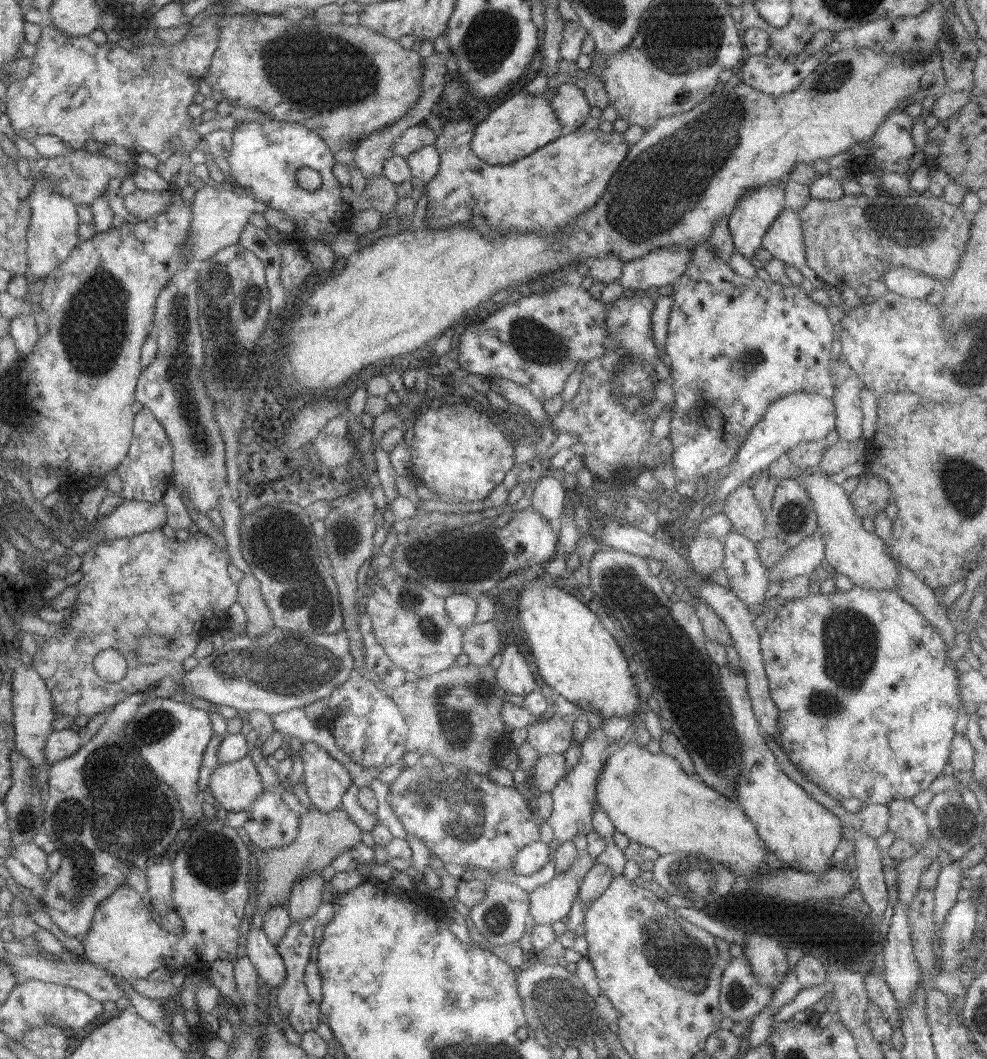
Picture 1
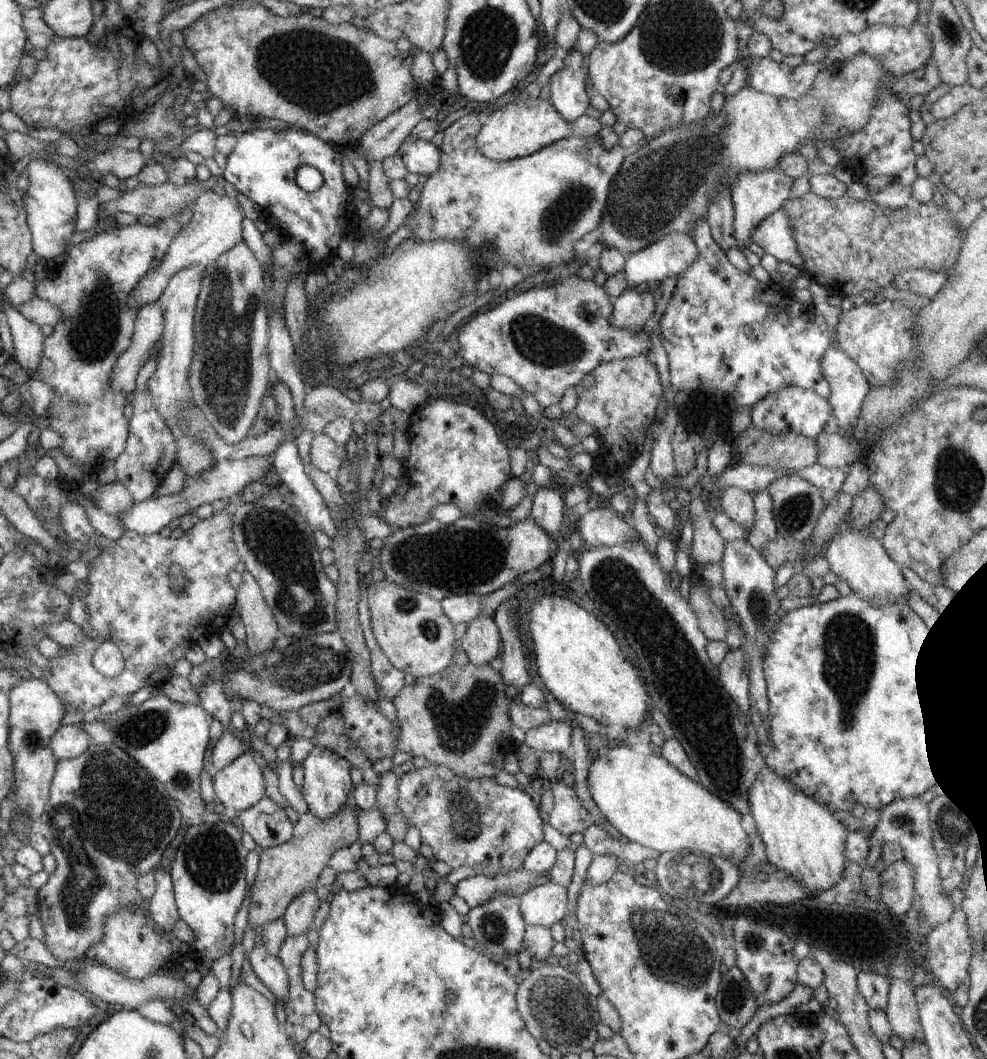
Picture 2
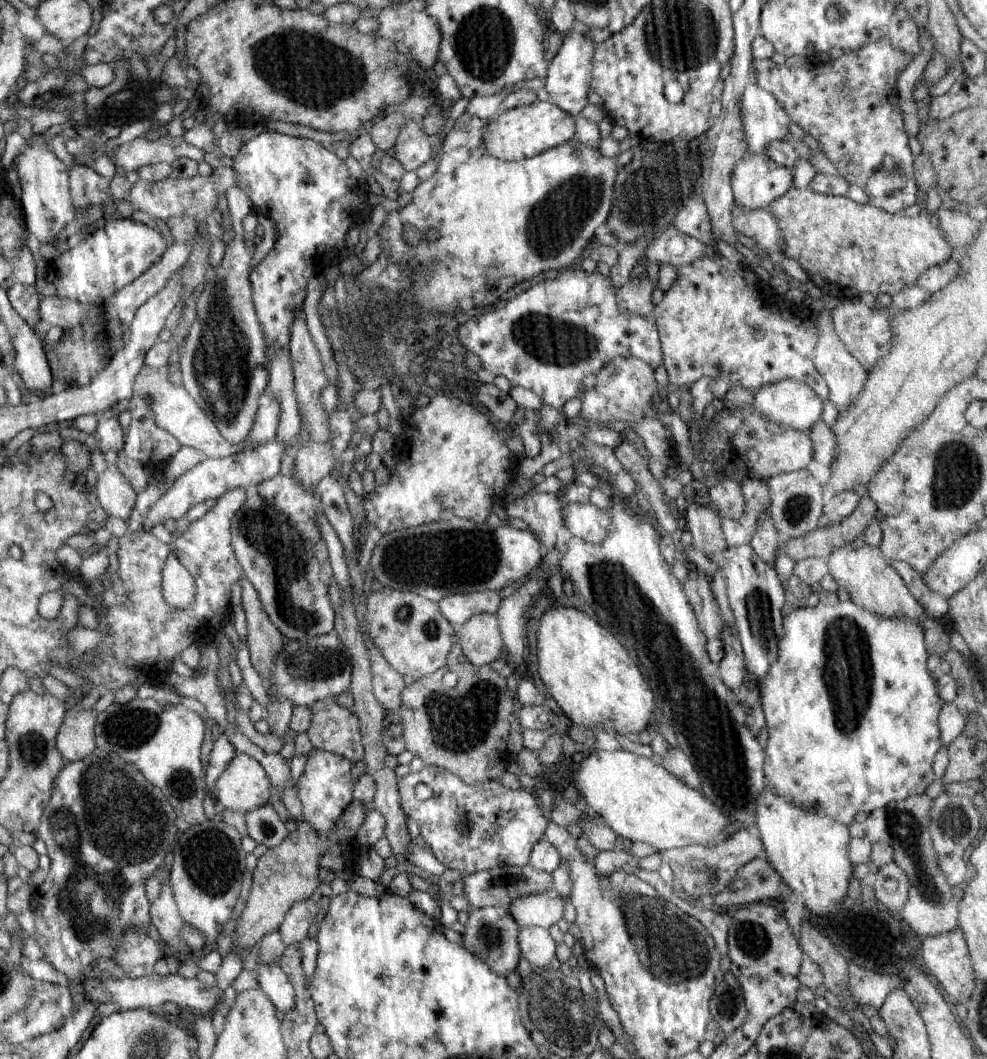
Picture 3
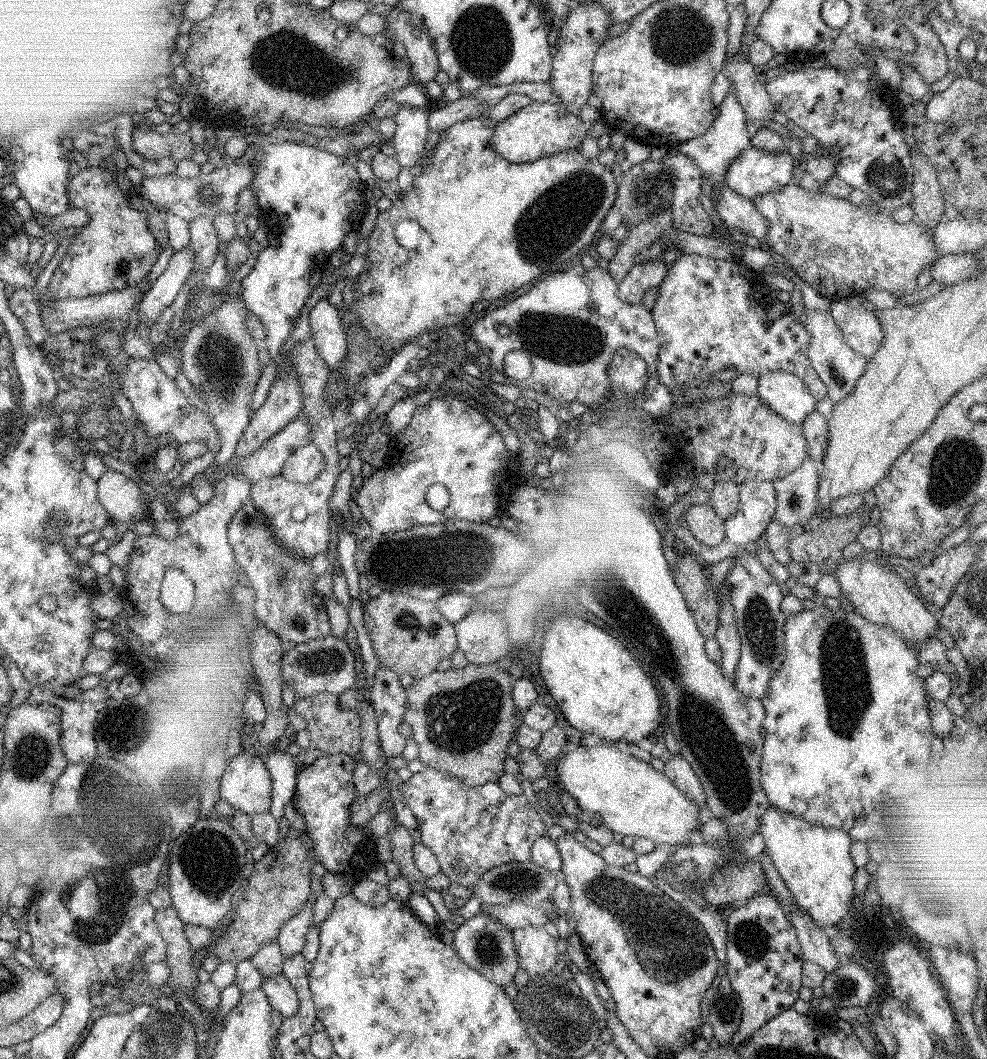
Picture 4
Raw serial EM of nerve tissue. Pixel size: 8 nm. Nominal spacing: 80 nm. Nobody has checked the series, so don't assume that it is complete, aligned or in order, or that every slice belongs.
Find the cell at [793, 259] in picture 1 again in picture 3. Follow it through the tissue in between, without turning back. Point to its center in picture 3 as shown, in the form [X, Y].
[759, 225]

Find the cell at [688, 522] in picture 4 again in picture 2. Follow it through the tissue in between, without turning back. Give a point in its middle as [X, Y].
[707, 546]

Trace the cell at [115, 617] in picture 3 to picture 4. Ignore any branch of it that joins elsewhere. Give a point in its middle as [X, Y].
[203, 550]

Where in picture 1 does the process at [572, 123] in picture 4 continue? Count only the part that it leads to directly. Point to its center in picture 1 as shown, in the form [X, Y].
[525, 123]

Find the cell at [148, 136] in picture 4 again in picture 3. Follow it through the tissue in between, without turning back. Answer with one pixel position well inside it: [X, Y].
[166, 150]

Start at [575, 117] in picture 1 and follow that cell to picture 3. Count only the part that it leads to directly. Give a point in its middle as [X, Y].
[570, 75]

